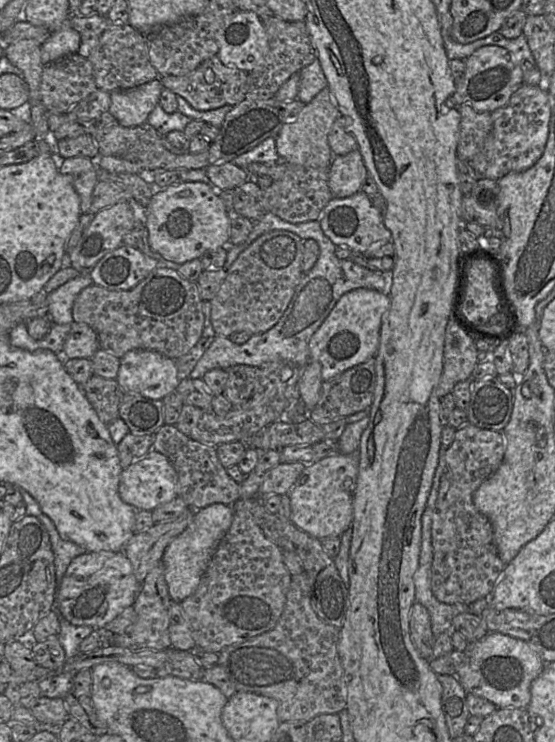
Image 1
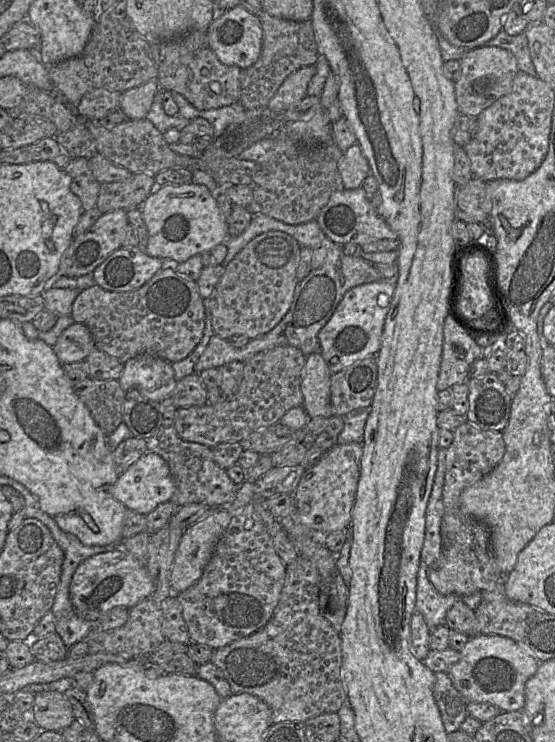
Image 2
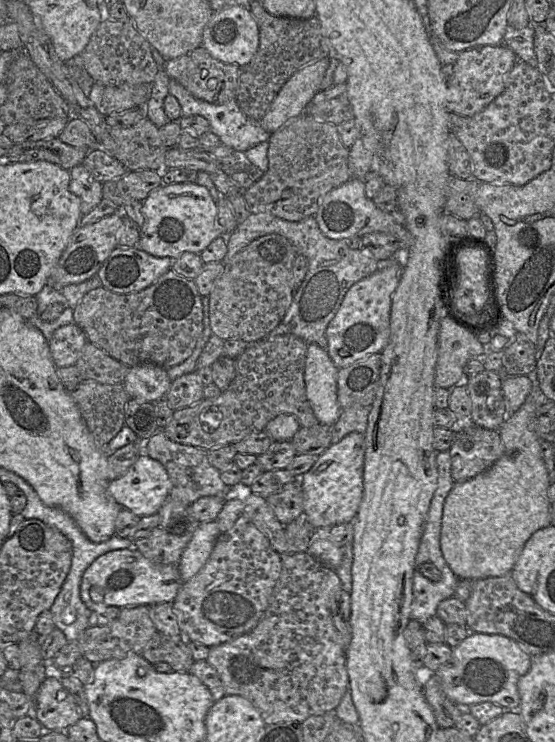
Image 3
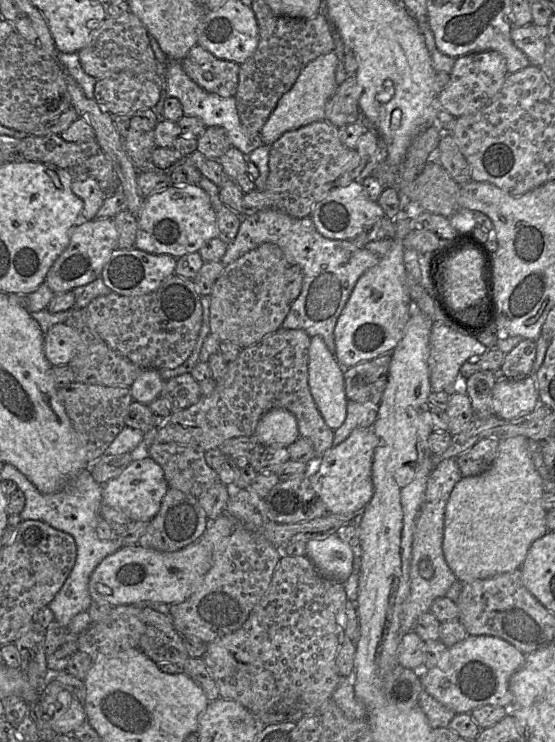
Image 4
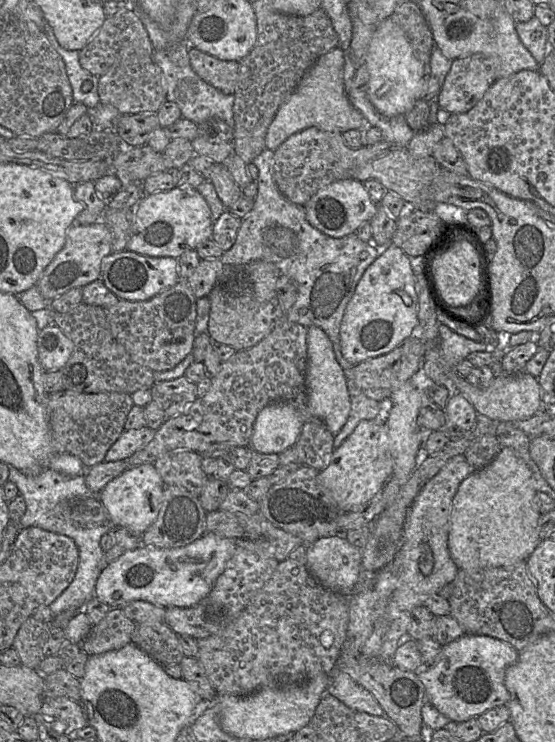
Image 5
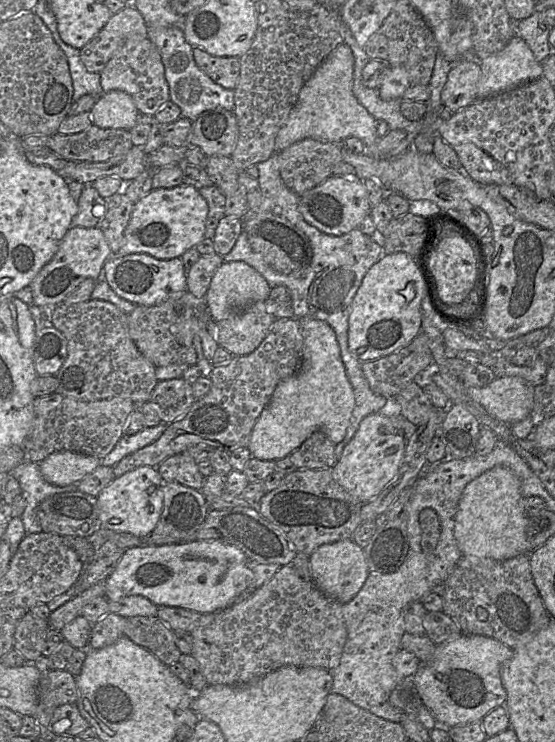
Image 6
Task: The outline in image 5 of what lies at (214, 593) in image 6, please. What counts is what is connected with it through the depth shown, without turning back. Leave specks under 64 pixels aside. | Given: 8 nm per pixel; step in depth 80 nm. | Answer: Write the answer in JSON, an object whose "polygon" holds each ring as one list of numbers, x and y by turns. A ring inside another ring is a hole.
{"polygon":[[205,532,199,539,183,547,139,546,127,550,101,570,95,584,94,596,111,607,119,608,135,600,148,601,164,608,194,606,209,594,236,547,236,543,230,538]]}

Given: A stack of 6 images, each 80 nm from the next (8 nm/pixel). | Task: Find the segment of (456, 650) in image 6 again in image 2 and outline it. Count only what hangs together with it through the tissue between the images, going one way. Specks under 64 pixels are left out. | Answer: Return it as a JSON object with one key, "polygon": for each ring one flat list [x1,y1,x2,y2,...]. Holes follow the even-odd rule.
{"polygon":[[477,634,469,637,460,650,460,659,445,673,468,702,487,702,502,711,520,711,526,702,525,684,538,667,539,661,516,641,500,635]]}

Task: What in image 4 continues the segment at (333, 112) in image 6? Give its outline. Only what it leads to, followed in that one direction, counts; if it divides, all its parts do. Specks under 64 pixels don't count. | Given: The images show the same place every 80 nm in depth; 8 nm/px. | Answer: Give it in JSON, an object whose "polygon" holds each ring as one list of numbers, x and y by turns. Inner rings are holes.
{"polygon":[[331,51,319,56,302,69,293,86,280,98,274,111,261,129,260,136,265,145,272,145,285,132,316,121,326,121,325,105,338,87,335,81,337,65,337,55]]}

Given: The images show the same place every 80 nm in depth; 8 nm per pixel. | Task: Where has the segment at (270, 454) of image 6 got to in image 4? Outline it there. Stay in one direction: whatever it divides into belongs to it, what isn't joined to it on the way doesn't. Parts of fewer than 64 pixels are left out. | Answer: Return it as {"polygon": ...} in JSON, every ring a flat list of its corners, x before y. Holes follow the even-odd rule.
{"polygon":[[318,336,310,337,308,351,308,385,322,418,333,431,346,418,343,369],[282,408,266,412,259,420,254,435,261,445,285,447,300,437,296,417]]}

